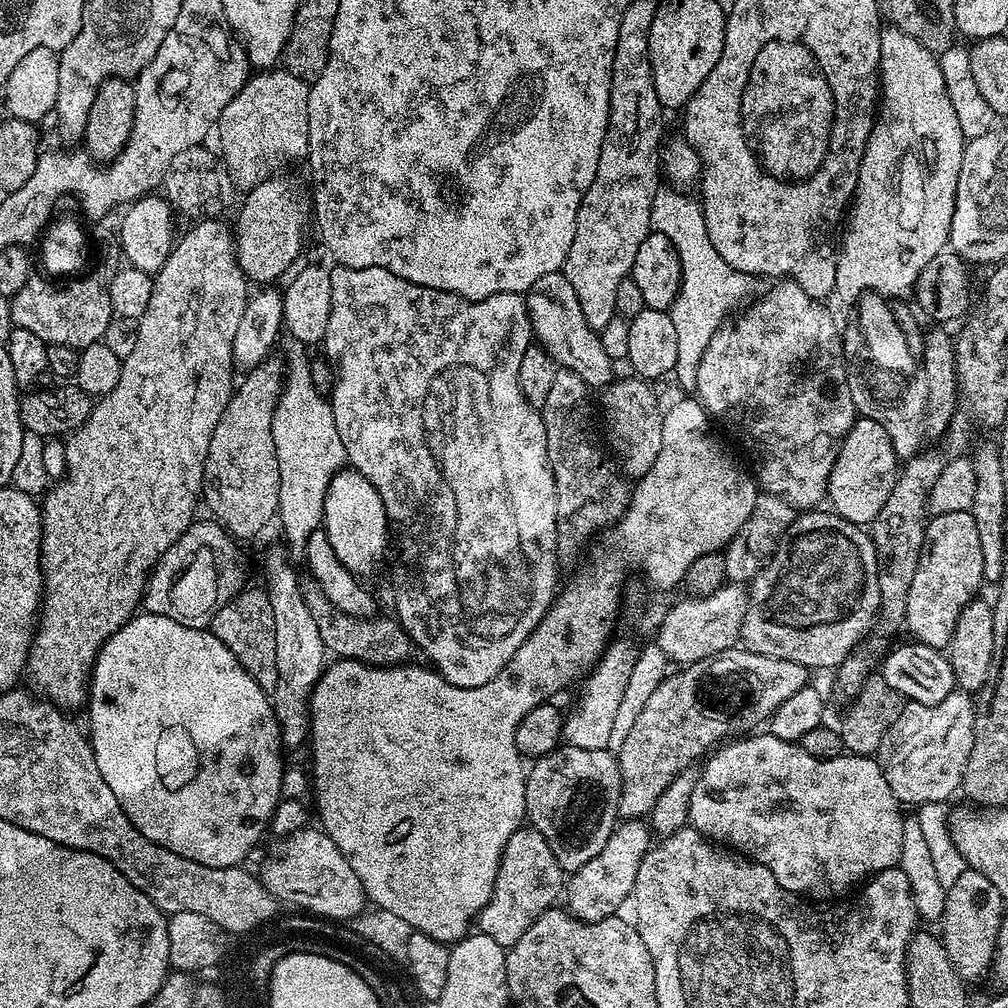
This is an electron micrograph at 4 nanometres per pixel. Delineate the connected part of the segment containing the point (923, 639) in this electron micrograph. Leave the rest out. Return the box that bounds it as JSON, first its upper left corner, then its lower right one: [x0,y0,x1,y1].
[904,512,985,649]

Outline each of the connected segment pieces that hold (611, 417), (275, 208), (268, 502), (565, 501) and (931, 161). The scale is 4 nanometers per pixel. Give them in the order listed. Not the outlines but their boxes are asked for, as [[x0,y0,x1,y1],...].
[[603,376,664,480],[234,176,310,286],[202,358,285,538],[539,367,630,557],[835,26,966,302]]

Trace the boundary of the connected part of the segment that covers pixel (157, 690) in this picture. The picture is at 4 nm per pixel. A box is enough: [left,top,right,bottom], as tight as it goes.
[86,612,284,868]

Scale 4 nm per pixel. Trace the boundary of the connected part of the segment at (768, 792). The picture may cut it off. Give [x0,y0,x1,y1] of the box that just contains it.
[688,734,905,902]

